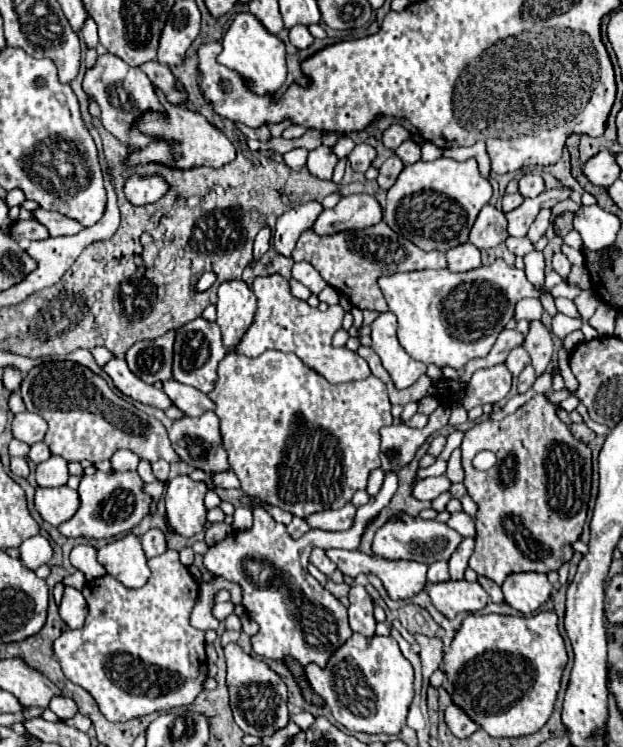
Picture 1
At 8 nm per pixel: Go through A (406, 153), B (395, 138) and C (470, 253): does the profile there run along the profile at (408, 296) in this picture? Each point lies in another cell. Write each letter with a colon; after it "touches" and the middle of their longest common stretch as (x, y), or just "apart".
A: apart
B: apart
C: touches (464, 271)

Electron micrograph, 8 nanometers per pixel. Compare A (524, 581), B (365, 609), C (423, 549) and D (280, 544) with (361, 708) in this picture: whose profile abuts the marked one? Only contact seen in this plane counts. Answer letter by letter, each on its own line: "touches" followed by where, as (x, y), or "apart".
A: apart
B: touches (364, 635)
C: apart
D: touches (329, 656)

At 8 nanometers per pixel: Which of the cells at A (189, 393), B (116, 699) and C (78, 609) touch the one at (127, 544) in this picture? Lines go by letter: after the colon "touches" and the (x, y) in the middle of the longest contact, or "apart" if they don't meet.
A: apart
B: touches (128, 586)
C: apart

